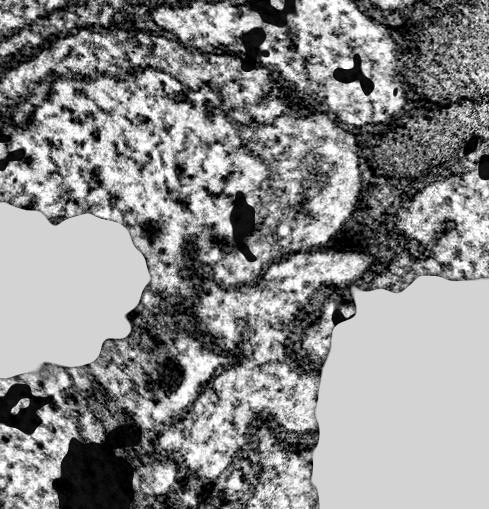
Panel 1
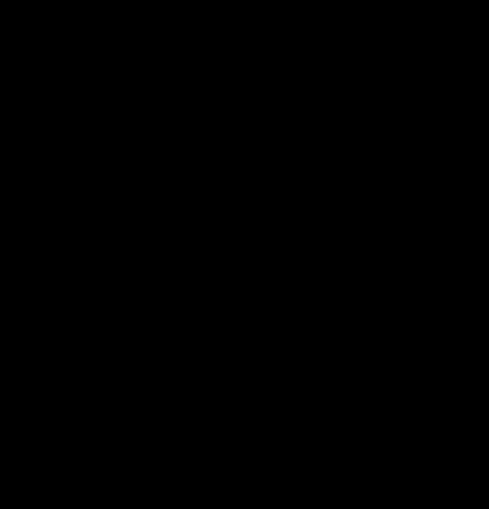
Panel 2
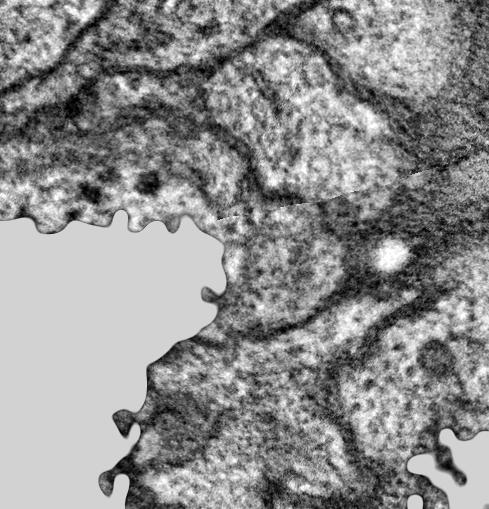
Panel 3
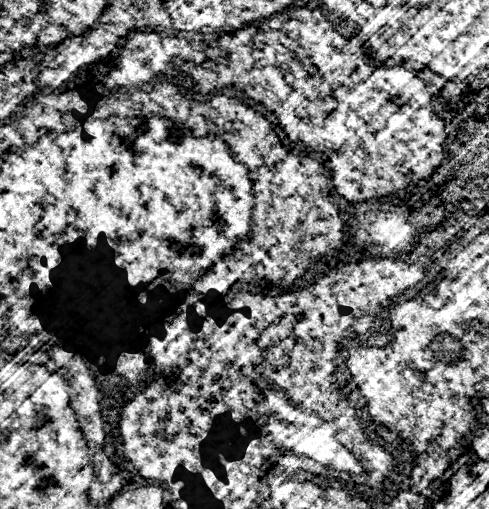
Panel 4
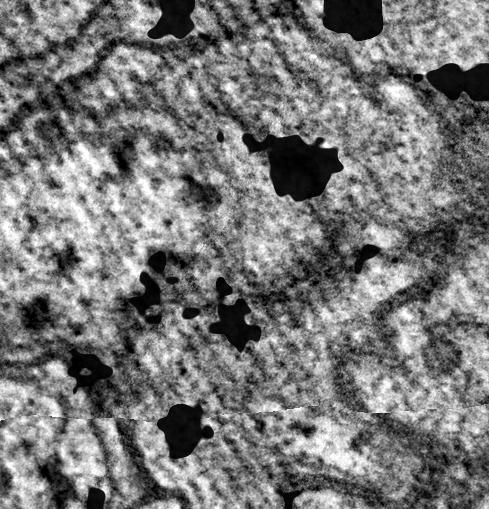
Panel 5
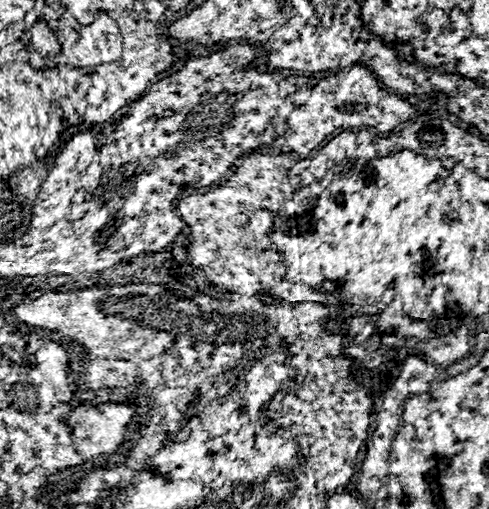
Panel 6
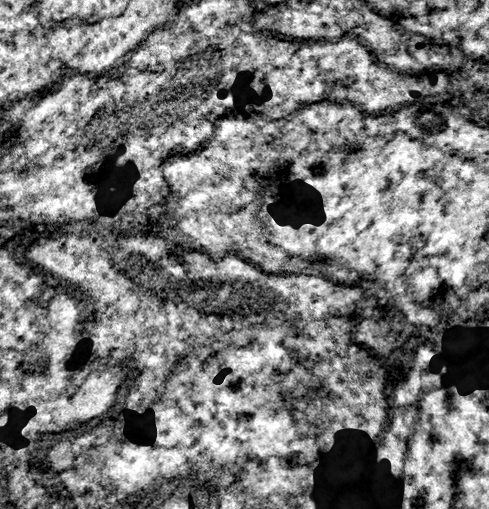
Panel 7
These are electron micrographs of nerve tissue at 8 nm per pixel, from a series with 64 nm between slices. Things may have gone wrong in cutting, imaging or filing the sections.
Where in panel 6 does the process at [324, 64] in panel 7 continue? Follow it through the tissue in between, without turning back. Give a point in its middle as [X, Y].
[104, 202]

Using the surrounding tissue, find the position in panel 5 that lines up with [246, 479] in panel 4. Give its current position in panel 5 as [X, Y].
[265, 487]

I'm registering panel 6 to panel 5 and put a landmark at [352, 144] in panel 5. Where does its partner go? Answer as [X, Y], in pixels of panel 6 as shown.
[128, 184]

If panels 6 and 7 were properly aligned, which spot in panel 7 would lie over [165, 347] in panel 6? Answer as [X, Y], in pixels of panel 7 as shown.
[154, 311]

